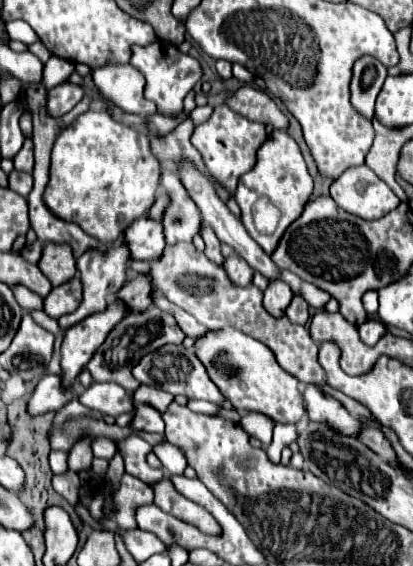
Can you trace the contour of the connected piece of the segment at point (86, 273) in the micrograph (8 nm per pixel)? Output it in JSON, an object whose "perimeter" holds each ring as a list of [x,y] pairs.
{"perimeter":[[[121,245],[117,249],[109,249],[107,255],[97,253],[97,251],[91,251],[91,253],[85,253],[83,257],[77,259],[77,269],[81,273],[81,283],[83,283],[83,301],[77,307],[77,311],[73,311],[73,313],[69,313],[69,315],[65,315],[65,317],[59,319],[61,321],[59,325],[61,325],[63,331],[69,329],[69,327],[73,327],[73,325],[77,325],[77,323],[81,323],[89,315],[105,310],[105,307],[109,305],[109,299],[113,299],[115,293],[125,283],[127,259],[129,257],[127,257],[127,247],[125,245]]]}

